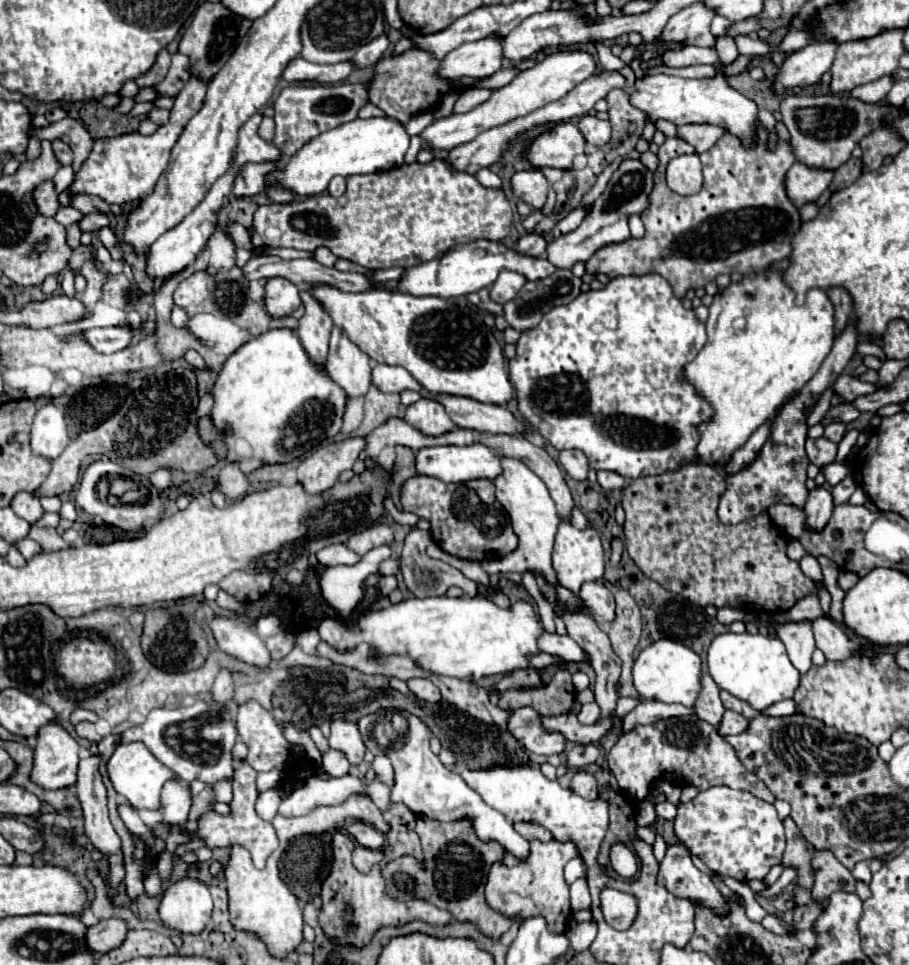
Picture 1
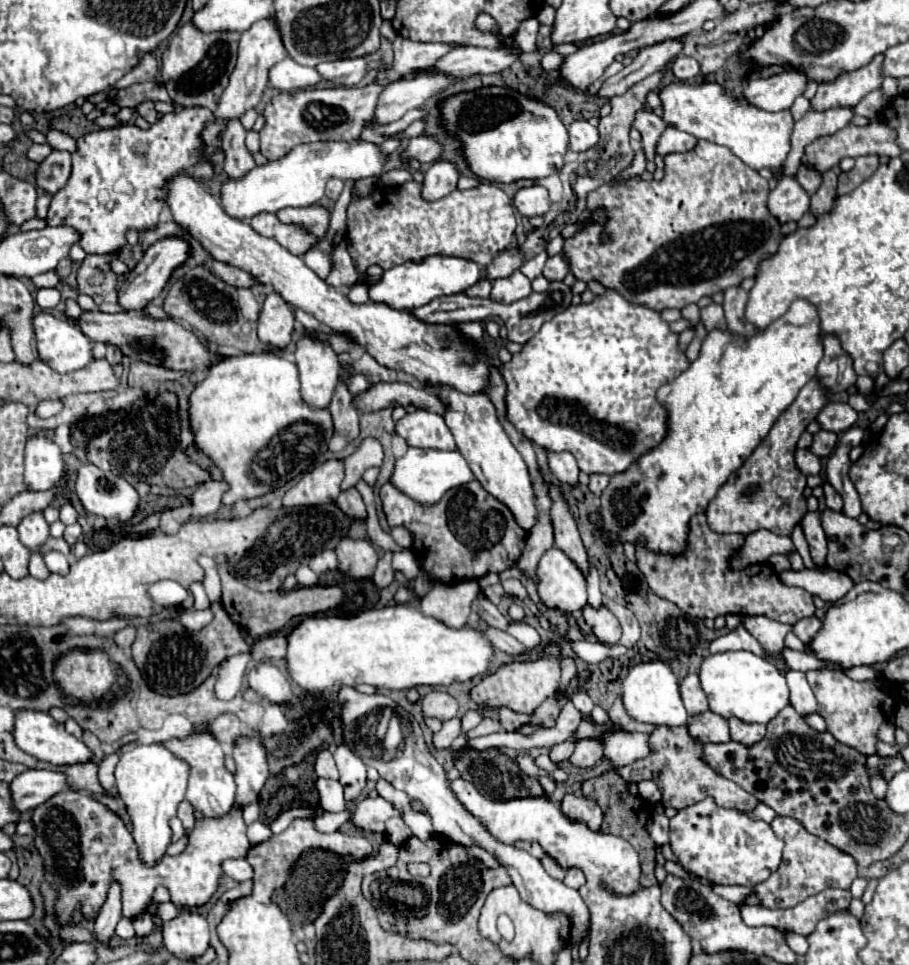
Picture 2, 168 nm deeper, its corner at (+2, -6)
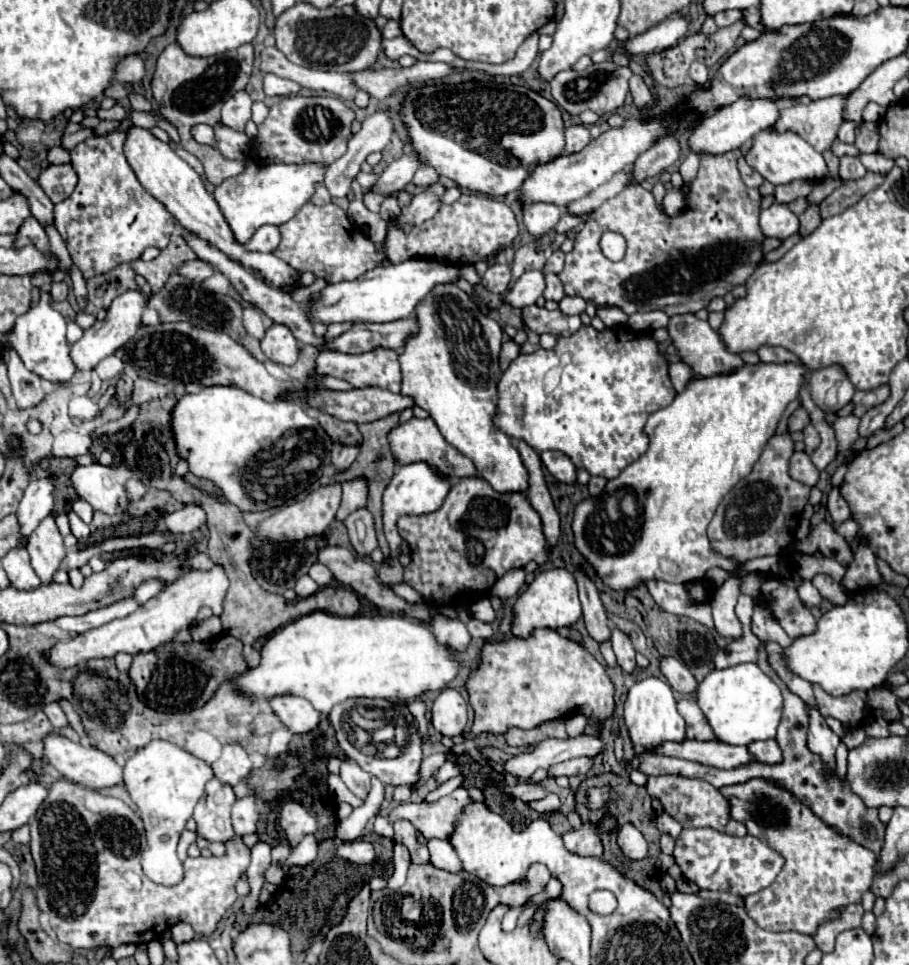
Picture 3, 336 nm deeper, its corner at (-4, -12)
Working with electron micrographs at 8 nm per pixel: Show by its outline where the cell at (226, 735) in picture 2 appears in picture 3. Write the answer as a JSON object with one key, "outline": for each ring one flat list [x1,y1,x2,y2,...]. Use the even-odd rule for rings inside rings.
{"outline":[[232,743,222,749,222,755,216,763,212,763,212,769,220,783,234,787,240,781,246,781,250,777,252,761,240,745]]}

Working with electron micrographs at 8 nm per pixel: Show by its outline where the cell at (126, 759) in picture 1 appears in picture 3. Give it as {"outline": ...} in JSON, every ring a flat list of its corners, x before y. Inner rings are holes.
{"outline":[[150,741,128,759,124,767,124,785,146,827,148,843,142,855,142,869,154,883,176,885,182,881,184,869,176,853,178,839,186,821,192,817,196,803,204,795,204,785,212,777,214,773,208,763,170,741]]}

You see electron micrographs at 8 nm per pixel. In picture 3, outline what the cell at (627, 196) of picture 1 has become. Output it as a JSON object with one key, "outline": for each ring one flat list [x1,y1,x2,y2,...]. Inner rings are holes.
{"outline":[[546,273,546,289,544,289,544,299,552,299,552,301,560,301,564,297,564,289,560,285,558,275,554,273]]}

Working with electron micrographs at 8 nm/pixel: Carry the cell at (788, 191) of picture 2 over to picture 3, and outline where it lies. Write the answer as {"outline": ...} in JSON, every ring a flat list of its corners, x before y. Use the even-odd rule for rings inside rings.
{"outline":[[772,205,760,213,760,229,766,237,784,241,798,231,798,217,788,209,788,205]]}

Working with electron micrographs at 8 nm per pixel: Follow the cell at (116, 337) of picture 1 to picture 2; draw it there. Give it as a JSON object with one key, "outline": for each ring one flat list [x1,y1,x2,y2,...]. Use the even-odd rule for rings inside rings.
{"outline":[[40,313,32,319,38,357,58,373,82,369,94,361,94,341,66,319]]}

